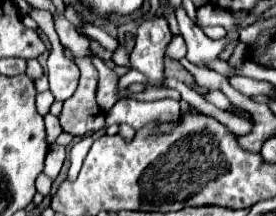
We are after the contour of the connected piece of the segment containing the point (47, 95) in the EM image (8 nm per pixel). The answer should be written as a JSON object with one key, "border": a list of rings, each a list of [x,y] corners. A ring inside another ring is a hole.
{"border":[[[50,91],[38,93],[38,97],[36,97],[36,105],[38,105],[38,111],[40,111],[42,115],[46,115],[46,113],[50,111],[50,105],[52,105],[52,103],[54,103],[54,97],[52,97]]]}

